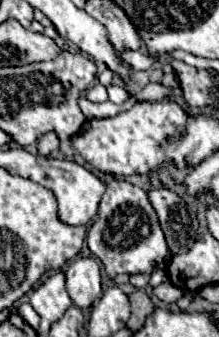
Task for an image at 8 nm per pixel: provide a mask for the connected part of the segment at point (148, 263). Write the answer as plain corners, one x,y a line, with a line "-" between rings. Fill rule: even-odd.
114,178
106,186
106,192
98,206
98,218
88,230
86,244
90,252
102,260
104,270
110,278
136,272
150,274
160,262
164,264
164,256
168,252
162,228
148,200
148,194
122,178

